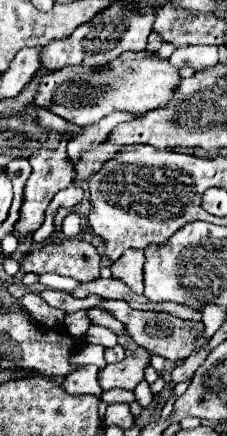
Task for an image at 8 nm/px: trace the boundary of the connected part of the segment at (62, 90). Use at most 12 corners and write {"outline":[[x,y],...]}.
{"outline":[[145,51],[41,75],[33,103],[85,127],[171,101],[179,69]]}

